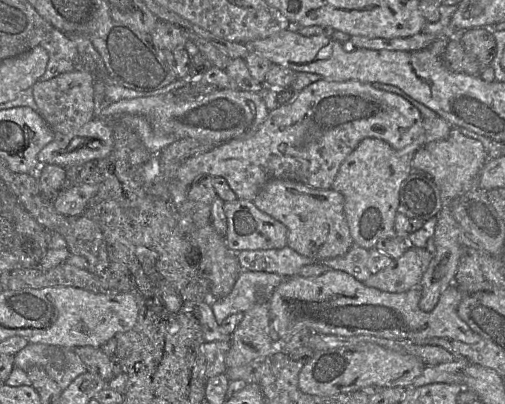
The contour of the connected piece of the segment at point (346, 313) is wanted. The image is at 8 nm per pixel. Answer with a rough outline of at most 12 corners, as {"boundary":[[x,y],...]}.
{"boundary":[[330,268],[285,278],[269,310],[296,331],[397,340],[482,337],[452,283],[435,308],[419,287],[366,286]]}

